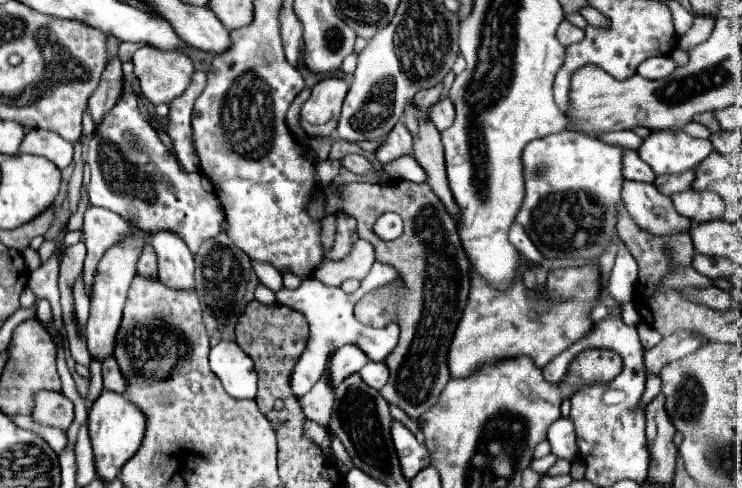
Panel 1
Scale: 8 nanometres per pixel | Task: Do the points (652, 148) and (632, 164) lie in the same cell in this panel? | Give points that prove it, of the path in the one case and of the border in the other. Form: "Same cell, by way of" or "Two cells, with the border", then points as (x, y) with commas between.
Two cells, with the border (637, 151), (637, 154), (639, 154), (641, 160), (643, 160), (645, 164), (648, 164), (652, 168), (652, 171), (655, 172), (655, 174), (657, 175)

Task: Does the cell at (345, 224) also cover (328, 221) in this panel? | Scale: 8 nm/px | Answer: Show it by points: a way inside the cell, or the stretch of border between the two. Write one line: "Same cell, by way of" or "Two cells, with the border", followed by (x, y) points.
Two cells, with the border (325, 252), (329, 251), (334, 244), (336, 234), (335, 214)

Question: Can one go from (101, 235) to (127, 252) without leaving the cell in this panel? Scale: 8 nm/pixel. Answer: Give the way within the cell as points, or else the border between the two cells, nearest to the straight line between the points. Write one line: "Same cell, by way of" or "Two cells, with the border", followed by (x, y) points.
Two cells, with the border (90, 297), (99, 262), (103, 259), (108, 249), (122, 244), (128, 237), (132, 237), (131, 226)

